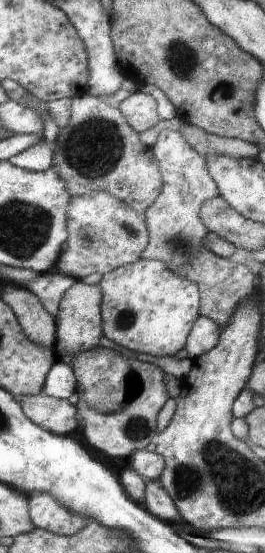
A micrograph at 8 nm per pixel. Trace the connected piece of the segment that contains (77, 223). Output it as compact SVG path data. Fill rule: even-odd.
M110 192L72 196L68 209L68 237L54 270L81 281L89 275L105 275L141 259L149 245L145 215L136 212Z

